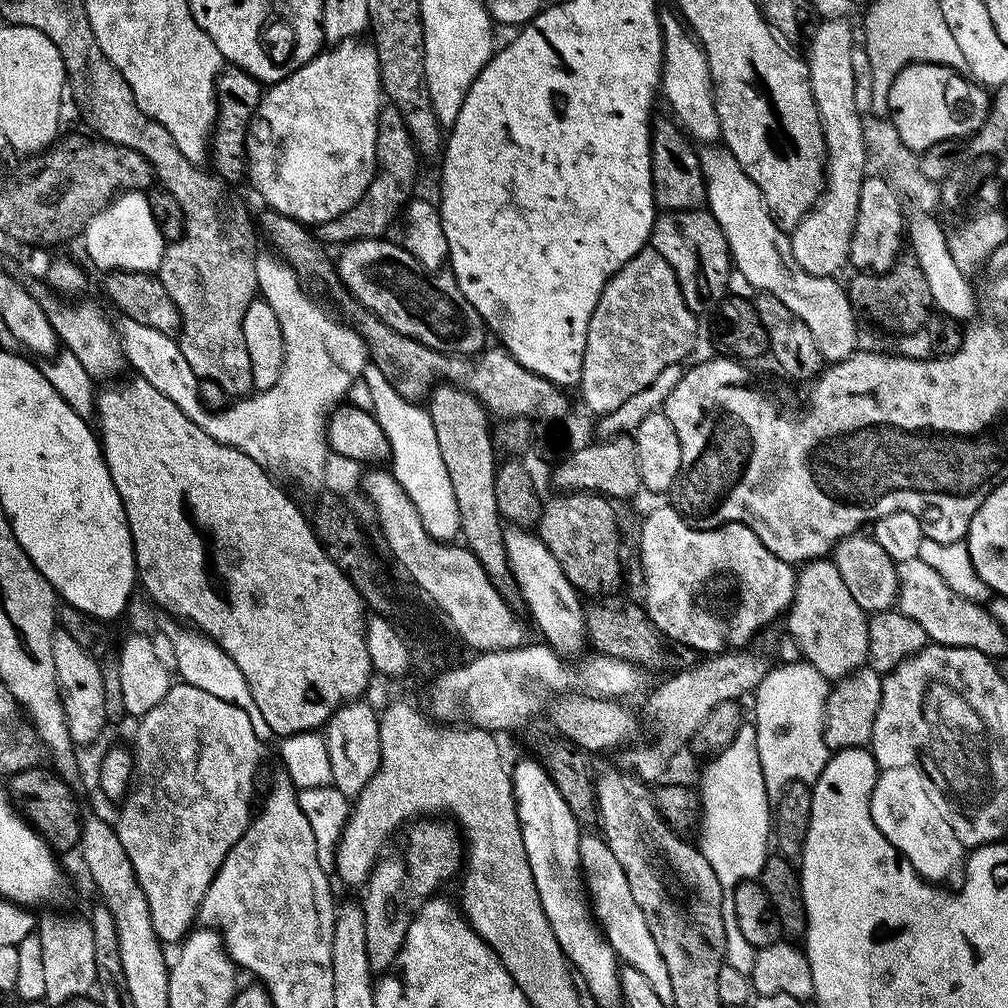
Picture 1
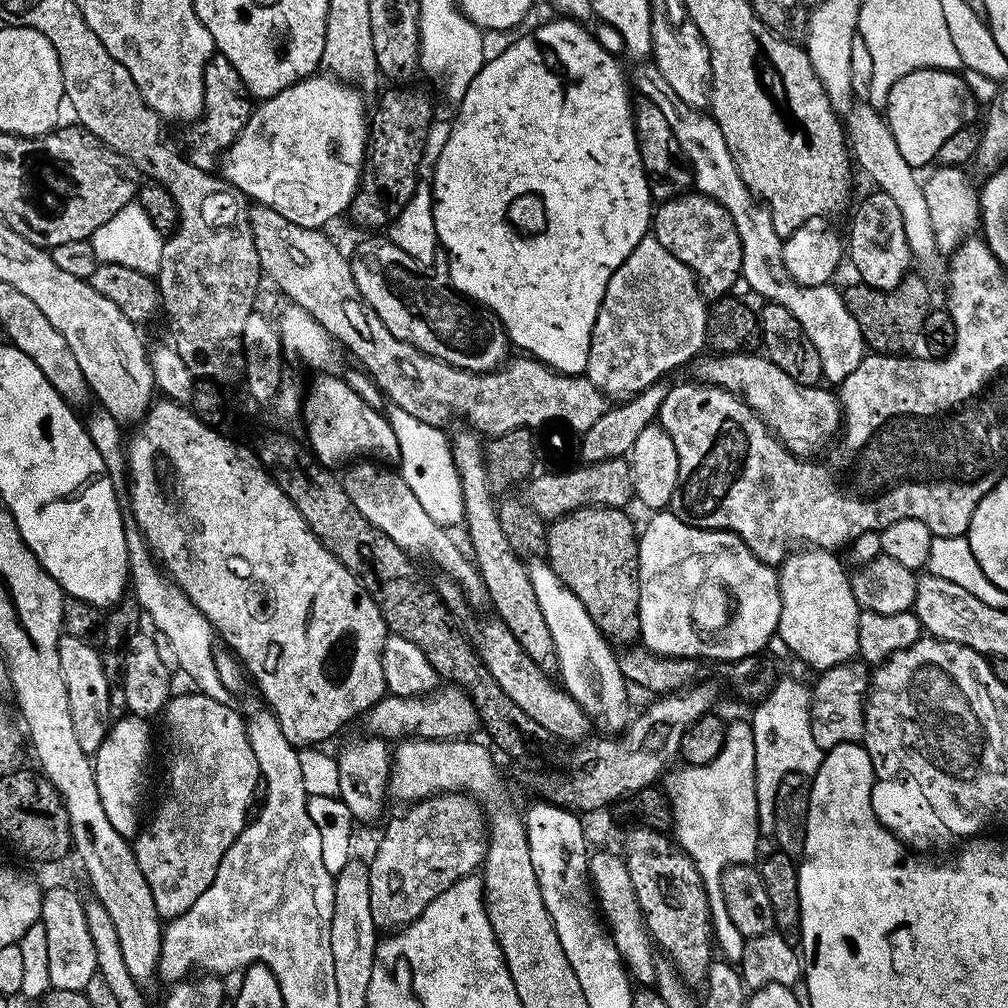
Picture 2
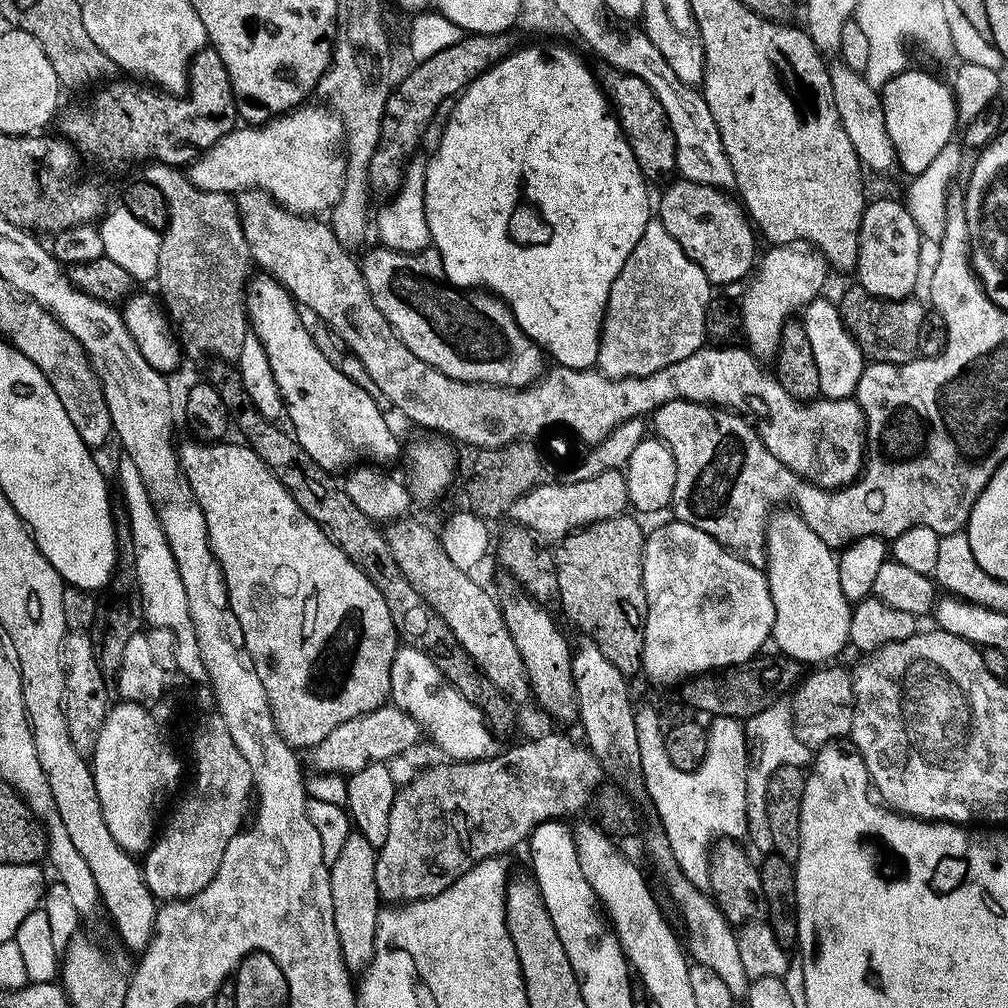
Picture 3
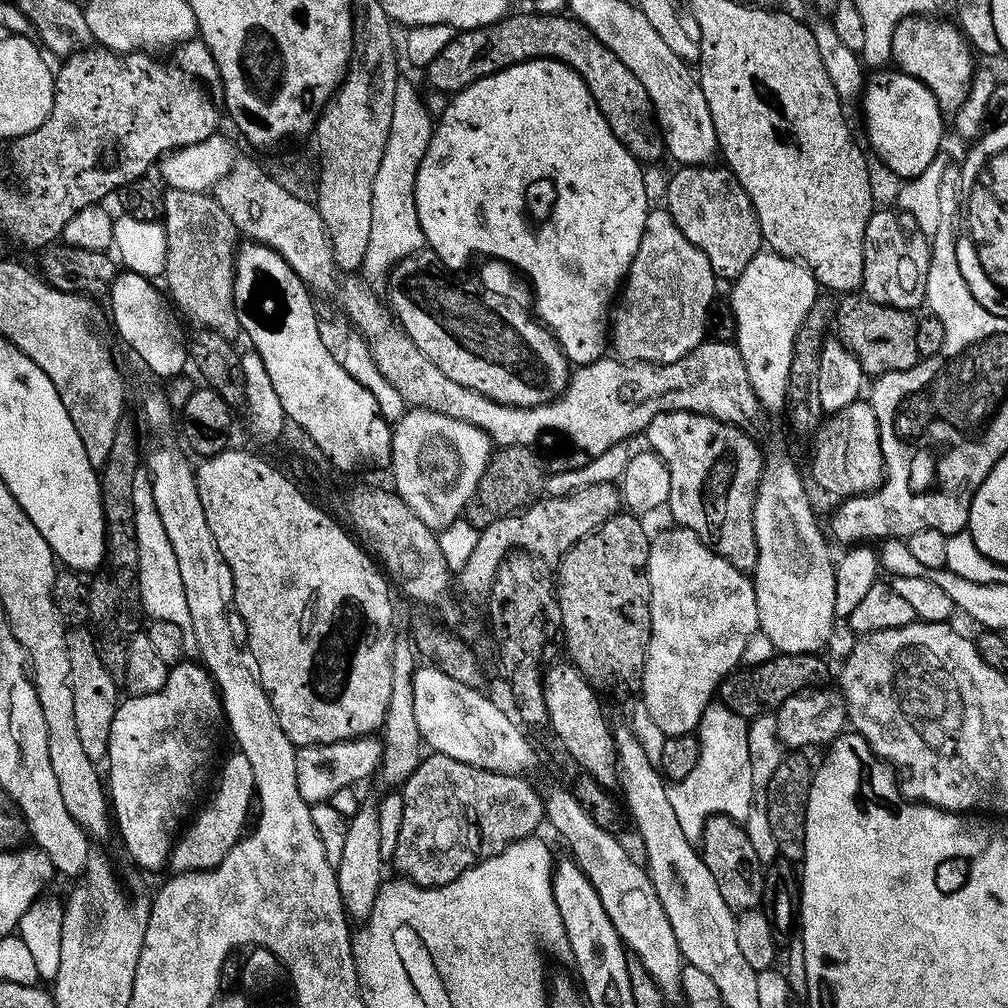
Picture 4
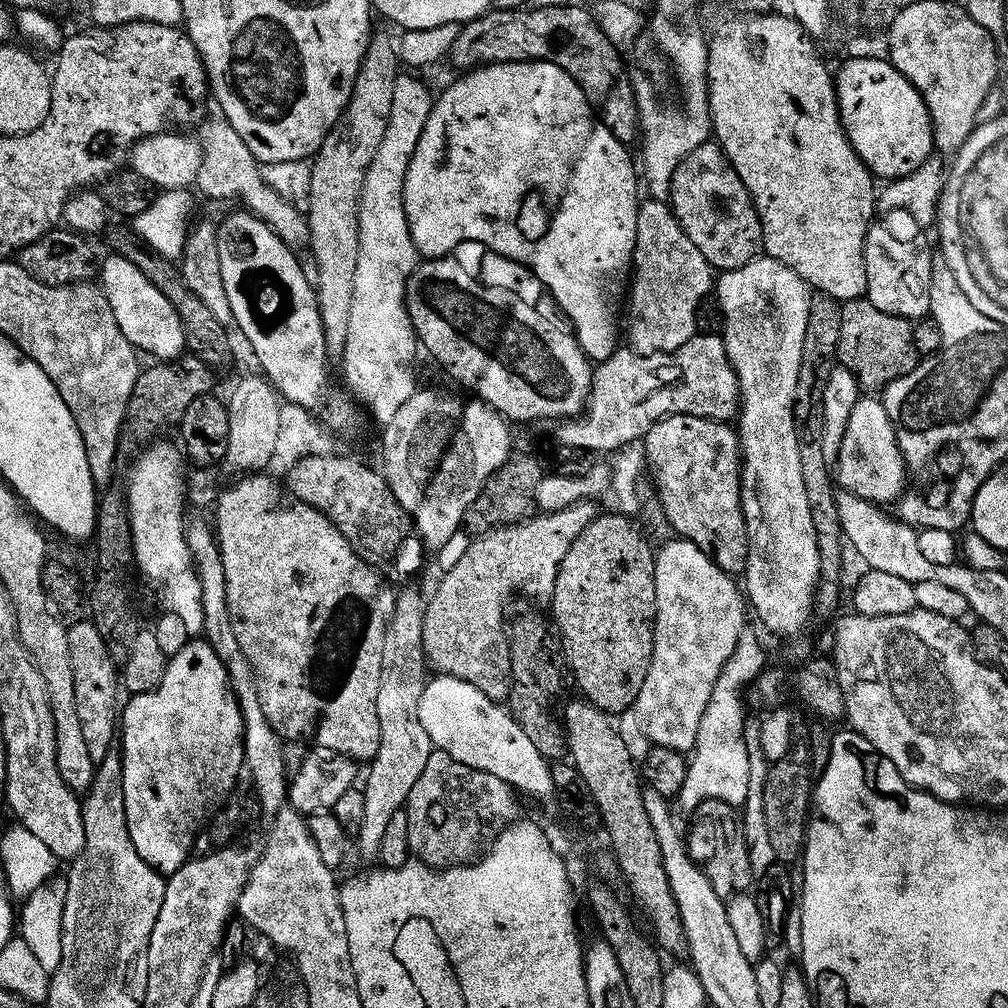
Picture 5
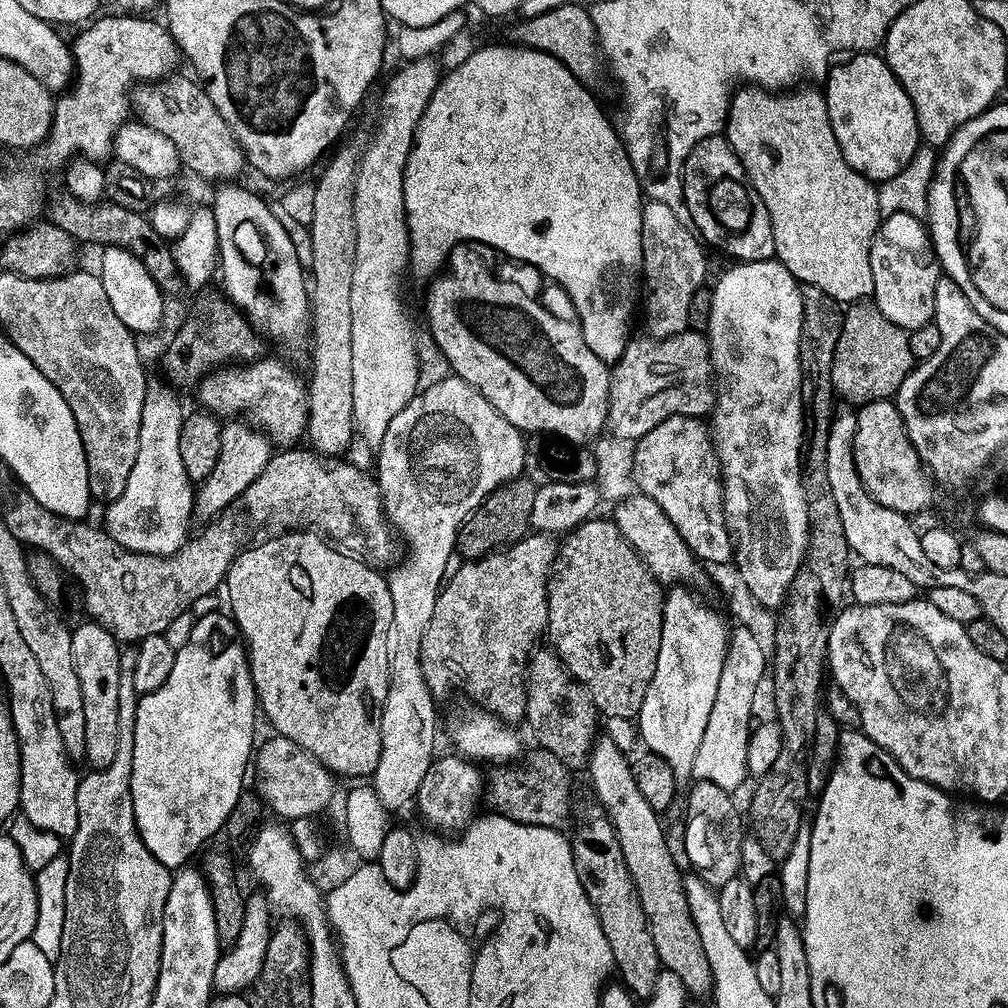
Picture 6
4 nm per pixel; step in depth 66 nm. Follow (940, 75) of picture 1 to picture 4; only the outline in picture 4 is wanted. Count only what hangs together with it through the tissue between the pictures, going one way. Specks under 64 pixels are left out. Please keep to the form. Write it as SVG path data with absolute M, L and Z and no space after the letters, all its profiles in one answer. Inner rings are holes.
M876 70L867 77L863 88L862 105L864 104L864 128L868 131L867 147L876 151L876 156L901 181L912 180L941 151L940 143L944 140L944 121L946 116L941 112L939 103L930 89L914 76L908 76L899 70Z

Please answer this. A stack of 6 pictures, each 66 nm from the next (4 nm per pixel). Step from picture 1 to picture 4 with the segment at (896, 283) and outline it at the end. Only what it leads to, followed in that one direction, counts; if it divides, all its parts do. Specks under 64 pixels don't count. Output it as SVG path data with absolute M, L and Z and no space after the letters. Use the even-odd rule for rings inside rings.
M848 294L834 308L834 332L858 360L865 377L875 378L887 372L905 372L920 363L922 357L915 341L917 317L906 308L891 308L863 294Z

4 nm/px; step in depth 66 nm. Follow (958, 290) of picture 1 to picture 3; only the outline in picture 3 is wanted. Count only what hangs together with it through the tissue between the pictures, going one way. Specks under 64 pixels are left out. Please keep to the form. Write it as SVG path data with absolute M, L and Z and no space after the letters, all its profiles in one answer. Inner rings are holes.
M836 60L829 65L831 74L831 94L834 96L834 106L842 121L842 128L849 135L861 163L876 172L888 172L897 167L896 151L886 133L885 112L881 105L879 91L870 86L863 73L849 68L844 61Z

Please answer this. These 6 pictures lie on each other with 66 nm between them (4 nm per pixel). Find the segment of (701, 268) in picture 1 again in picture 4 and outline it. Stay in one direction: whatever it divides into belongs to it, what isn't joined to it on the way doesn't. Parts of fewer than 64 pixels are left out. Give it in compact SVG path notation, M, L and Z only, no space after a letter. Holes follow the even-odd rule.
M690 164L677 167L668 180L668 213L674 218L678 230L690 238L710 262L717 277L735 281L746 270L750 258L762 248L758 218L746 190L727 166L716 168L712 164Z

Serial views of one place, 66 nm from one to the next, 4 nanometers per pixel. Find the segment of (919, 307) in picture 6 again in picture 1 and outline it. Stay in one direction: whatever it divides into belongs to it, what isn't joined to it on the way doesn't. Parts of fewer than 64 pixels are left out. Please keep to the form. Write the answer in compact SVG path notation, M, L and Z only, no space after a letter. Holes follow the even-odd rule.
M865 175L858 194L858 218L854 222L854 234L850 238L848 259L853 269L861 272L885 272L893 268L897 256L906 244L906 209L901 196L881 175Z

